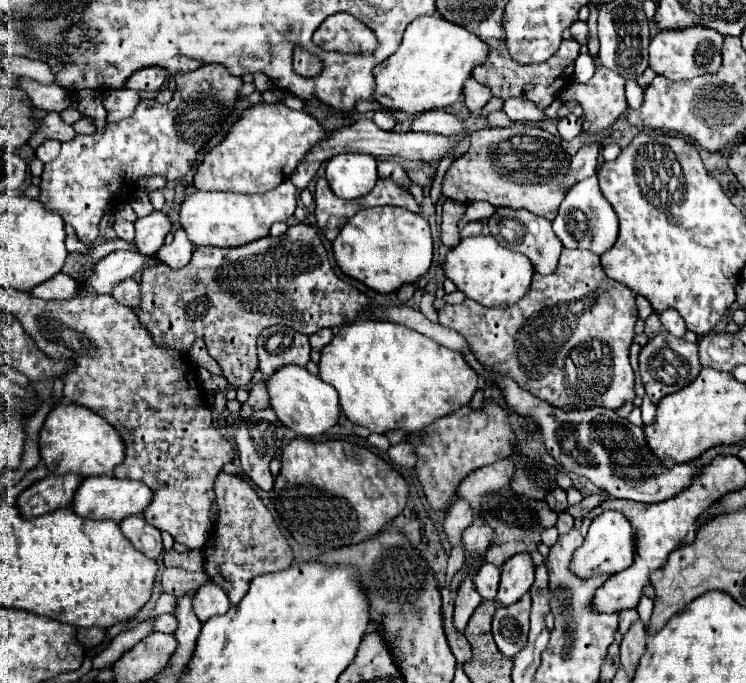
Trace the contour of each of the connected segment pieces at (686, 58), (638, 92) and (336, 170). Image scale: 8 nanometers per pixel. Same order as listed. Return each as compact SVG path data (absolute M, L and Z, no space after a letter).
M693 26L685 30L663 30L649 44L649 68L673 82L691 80L707 72L717 72L721 64L721 44L723 36L703 26Z
M627 80L627 102L629 108L639 108L643 104L643 88L635 80Z
M337 154L327 162L327 182L343 200L371 192L377 180L377 162L369 154Z

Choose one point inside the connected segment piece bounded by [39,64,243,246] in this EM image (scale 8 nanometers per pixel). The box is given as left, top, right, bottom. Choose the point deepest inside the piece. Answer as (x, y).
(92, 172)

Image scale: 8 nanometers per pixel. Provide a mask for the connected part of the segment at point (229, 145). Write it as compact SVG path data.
M255 104L247 108L231 126L227 136L205 154L195 172L193 186L197 190L225 190L225 192L269 192L291 176L303 156L327 132L305 110L289 110L279 104Z

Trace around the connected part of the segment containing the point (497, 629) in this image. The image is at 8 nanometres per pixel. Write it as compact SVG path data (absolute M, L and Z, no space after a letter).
M525 594L519 602L503 606L493 616L493 638L503 656L515 658L527 646L531 596Z

